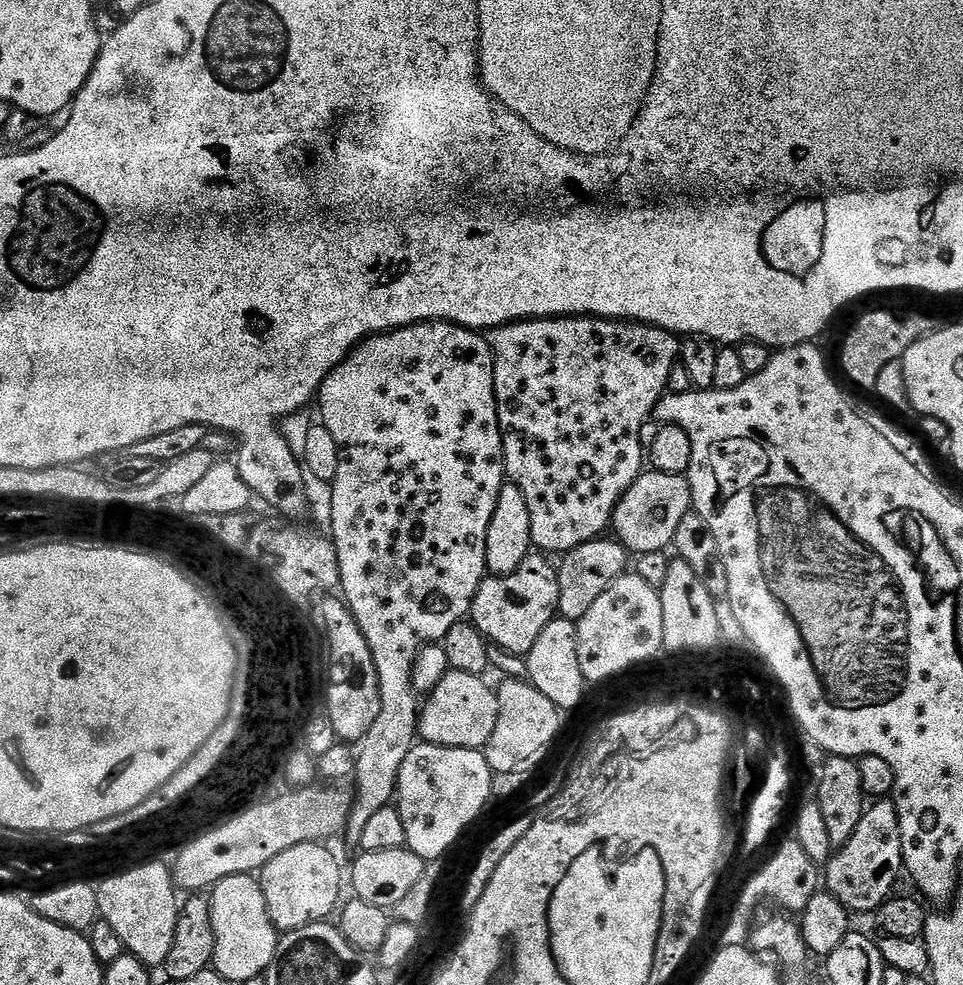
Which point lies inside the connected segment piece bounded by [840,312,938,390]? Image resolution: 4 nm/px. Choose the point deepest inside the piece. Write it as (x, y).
(879, 338)

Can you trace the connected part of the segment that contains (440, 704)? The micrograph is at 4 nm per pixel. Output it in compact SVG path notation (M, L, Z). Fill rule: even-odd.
M447 672L434 686L434 690L427 693L420 709L420 727L418 736L425 744L437 744L447 748L478 748L483 749L490 742L490 734L494 734L494 722L498 720L497 689L487 684L484 676L462 674L461 672Z

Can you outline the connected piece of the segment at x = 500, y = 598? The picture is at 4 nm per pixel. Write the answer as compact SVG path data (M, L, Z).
M529 554L509 576L485 575L472 603L470 619L491 643L506 652L527 657L538 634L558 616L558 572L544 554Z

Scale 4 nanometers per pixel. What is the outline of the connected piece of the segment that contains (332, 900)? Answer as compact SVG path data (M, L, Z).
M320 842L299 844L290 846L290 850L282 850L282 854L270 858L270 862L266 862L266 866L260 869L258 879L262 886L262 894L266 894L266 910L274 922L274 926L281 933L293 932L307 924L327 921L331 917L328 915L332 911L332 915L337 911L338 905L341 903L340 887L343 884L345 887L346 884L345 873L344 876L340 873L340 864L336 861L335 854L328 849L328 846Z

